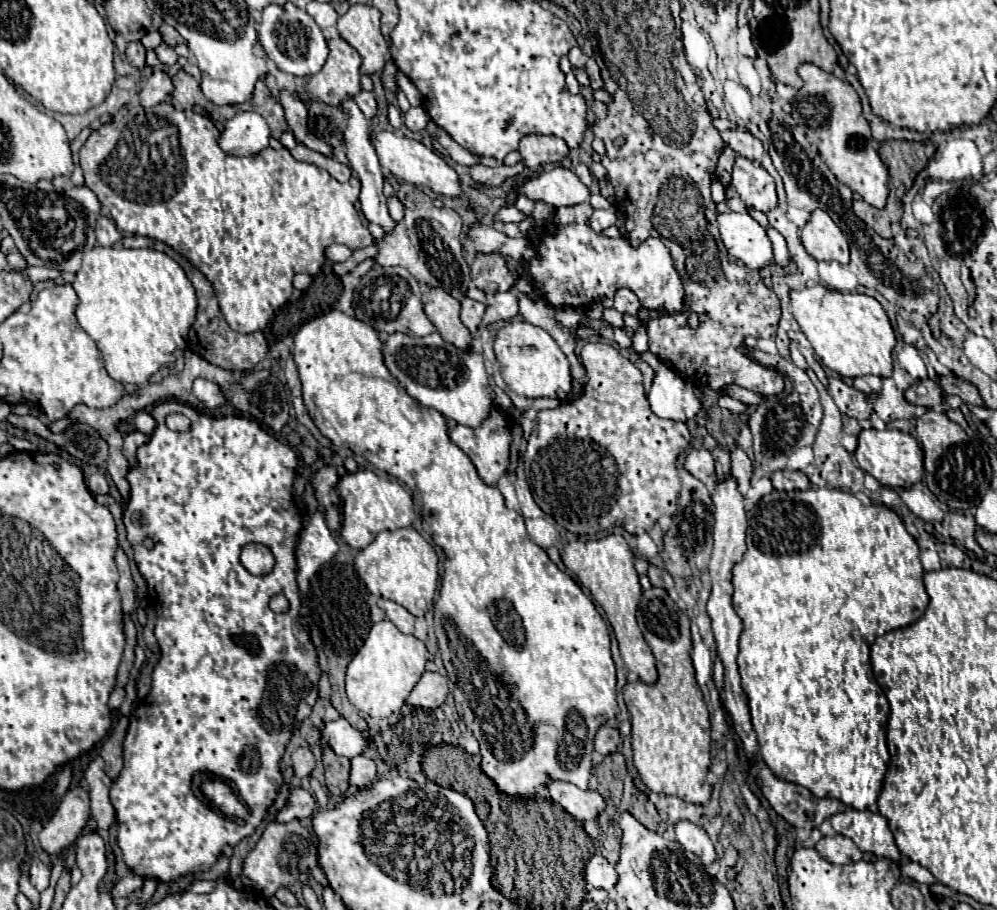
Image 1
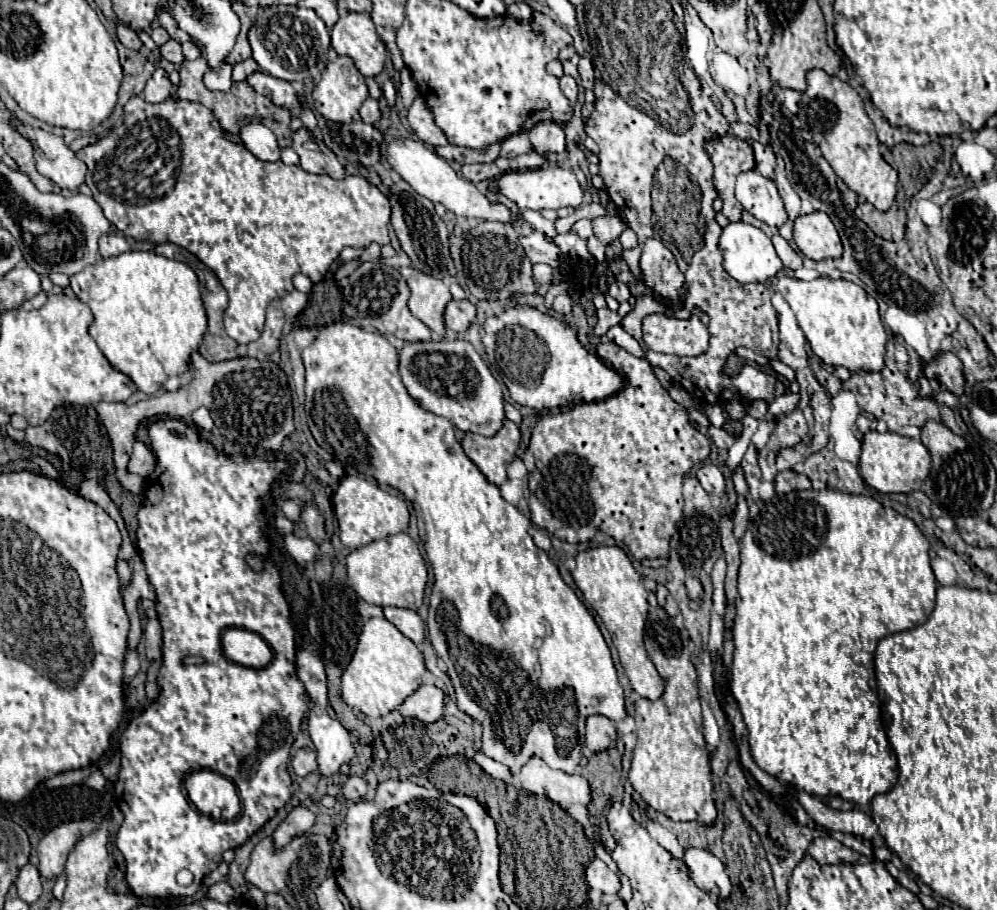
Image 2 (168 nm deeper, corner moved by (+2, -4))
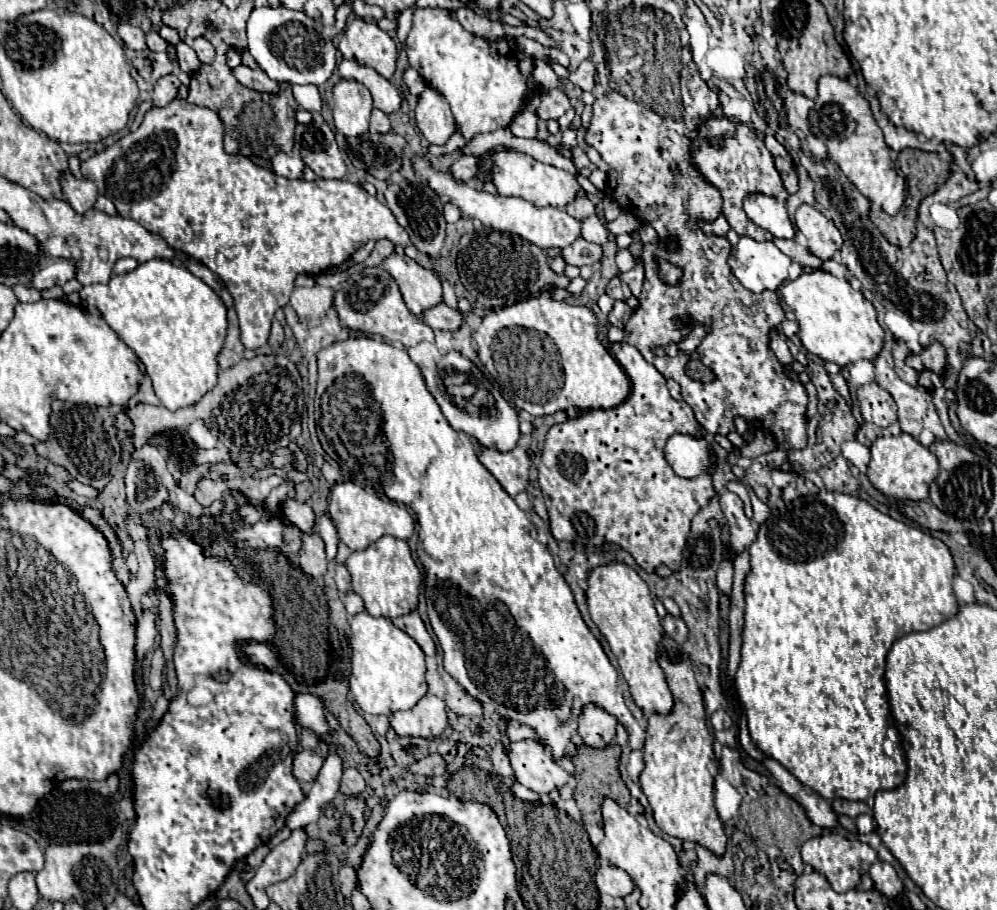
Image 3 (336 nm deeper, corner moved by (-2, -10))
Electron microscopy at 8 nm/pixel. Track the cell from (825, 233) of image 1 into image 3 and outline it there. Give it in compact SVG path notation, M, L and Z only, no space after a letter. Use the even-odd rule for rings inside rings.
M801 204L795 214L795 224L807 238L807 250L819 260L829 260L843 246L837 226L813 206Z

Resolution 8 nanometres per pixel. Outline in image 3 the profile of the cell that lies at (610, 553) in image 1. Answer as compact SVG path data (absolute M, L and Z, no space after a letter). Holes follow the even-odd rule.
M611 562L605 566L597 566L589 572L585 594L589 614L601 634L607 638L619 662L621 674L629 684L635 704L645 714L669 714L673 708L673 696L665 682L663 670L657 664L657 644L663 636L663 628L647 584L631 566L623 562Z

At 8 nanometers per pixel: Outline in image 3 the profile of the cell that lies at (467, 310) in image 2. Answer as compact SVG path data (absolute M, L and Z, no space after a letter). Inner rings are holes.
M437 304L433 306L431 310L427 310L421 320L431 326L431 328L439 328L439 330L449 330L449 332L455 332L461 328L463 324L463 316L459 310L455 308L449 308L447 304Z

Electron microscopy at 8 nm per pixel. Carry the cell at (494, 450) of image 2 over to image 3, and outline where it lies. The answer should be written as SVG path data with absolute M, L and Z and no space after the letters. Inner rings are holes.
M521 444L509 452L499 452L497 448L483 448L479 462L497 478L505 492L515 498L529 484L529 456Z

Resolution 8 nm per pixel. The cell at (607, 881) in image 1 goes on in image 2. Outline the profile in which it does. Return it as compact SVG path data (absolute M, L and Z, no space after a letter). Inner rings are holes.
M595 858L595 860L587 866L585 874L587 874L589 886L595 888L595 890L601 890L603 894L617 894L619 888L621 888L619 876L617 876L615 872L611 872L611 870L607 868L607 864L601 862L599 858Z

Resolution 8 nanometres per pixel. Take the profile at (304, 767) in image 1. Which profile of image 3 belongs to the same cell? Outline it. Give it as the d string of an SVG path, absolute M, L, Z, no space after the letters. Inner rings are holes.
M301 750L293 760L293 776L299 782L313 782L323 766L323 758L311 750Z

